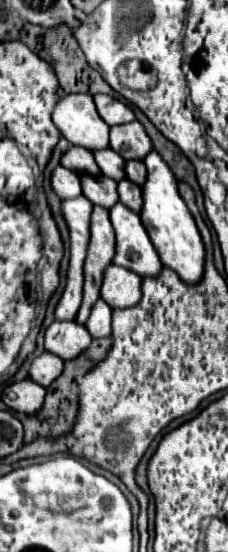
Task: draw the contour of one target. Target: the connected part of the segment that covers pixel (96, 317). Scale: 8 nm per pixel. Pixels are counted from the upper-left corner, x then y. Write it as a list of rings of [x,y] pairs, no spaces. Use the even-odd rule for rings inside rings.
[[[95,303],[91,317],[85,325],[95,339],[111,337],[111,311],[105,311],[105,303]]]

